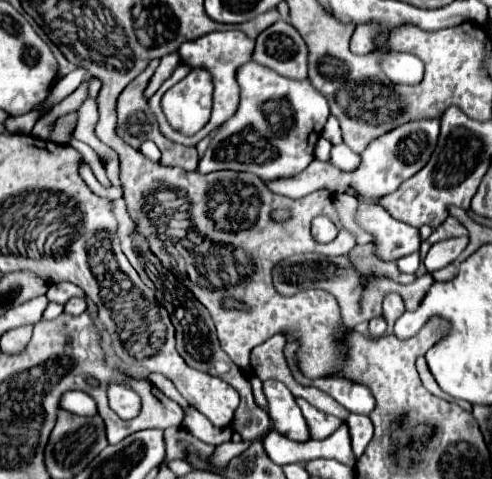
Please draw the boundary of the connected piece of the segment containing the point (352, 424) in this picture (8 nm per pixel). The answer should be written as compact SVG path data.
M351 414L345 420L347 428L349 428L349 436L351 436L351 448L355 458L359 460L361 454L365 452L371 436L373 436L373 424L369 420L369 416L361 416L361 414Z

